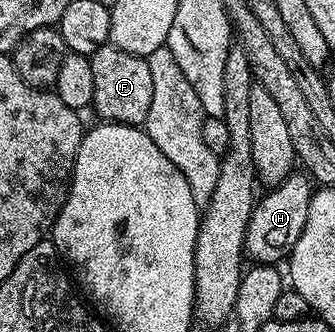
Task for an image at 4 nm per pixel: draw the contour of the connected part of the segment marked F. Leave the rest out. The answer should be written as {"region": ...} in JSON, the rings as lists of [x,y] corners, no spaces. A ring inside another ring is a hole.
{"region":[[[111,42],[96,49],[96,53],[88,58],[96,85],[96,89],[92,89],[92,111],[98,114],[97,118],[107,123],[145,124],[148,105],[152,105],[152,72],[148,69],[146,59],[115,47]]]}

